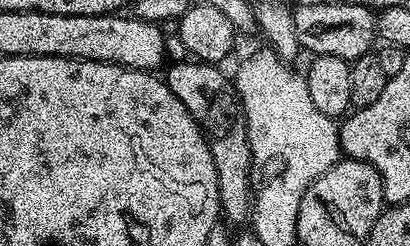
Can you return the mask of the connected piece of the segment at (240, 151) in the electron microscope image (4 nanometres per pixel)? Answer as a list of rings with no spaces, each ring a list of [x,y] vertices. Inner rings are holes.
[[[196,59],[184,60],[164,70],[164,83],[197,120],[205,142],[209,144],[217,172],[220,212],[224,216],[226,213],[229,217],[248,218],[254,211],[255,202],[255,185],[252,180],[249,182],[249,175],[254,172],[254,162],[241,97],[230,74],[225,74],[221,67]]]

